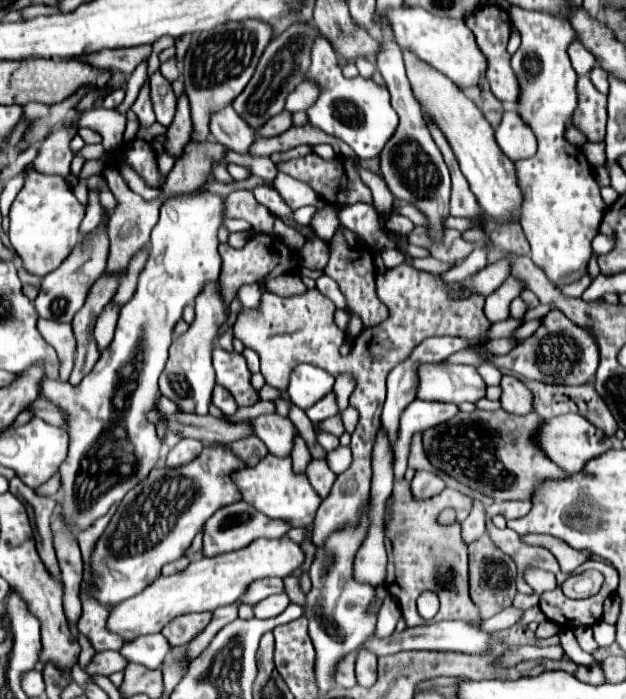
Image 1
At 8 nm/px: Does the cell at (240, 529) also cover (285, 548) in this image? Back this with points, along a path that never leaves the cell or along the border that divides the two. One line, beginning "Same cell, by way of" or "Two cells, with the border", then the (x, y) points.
Two cells, with the border (199, 556), (211, 558), (215, 557), (215, 555), (238, 551), (250, 545), (255, 539), (276, 539), (287, 534)

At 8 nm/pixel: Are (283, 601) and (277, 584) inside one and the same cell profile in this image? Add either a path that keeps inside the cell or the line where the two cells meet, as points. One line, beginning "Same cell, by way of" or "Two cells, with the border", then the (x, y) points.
Two cells, with the border (253, 606), (259, 603), (259, 601), (266, 599), (267, 597), (285, 593)

